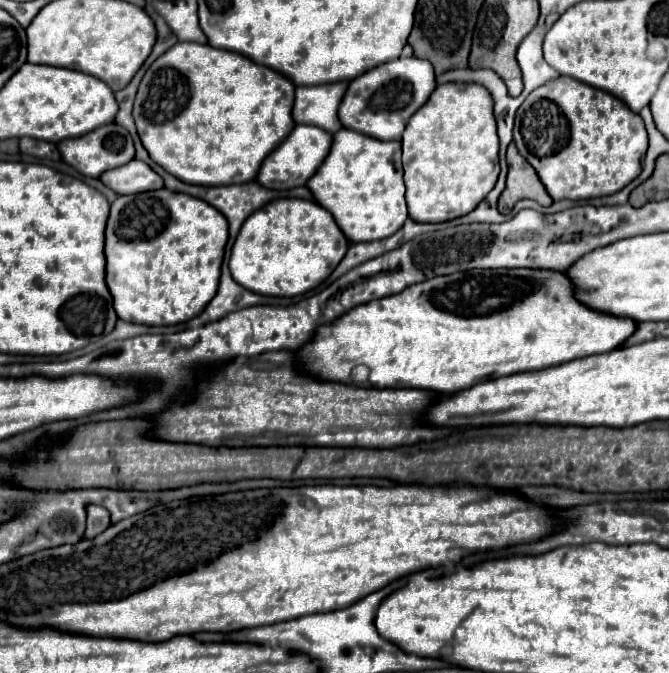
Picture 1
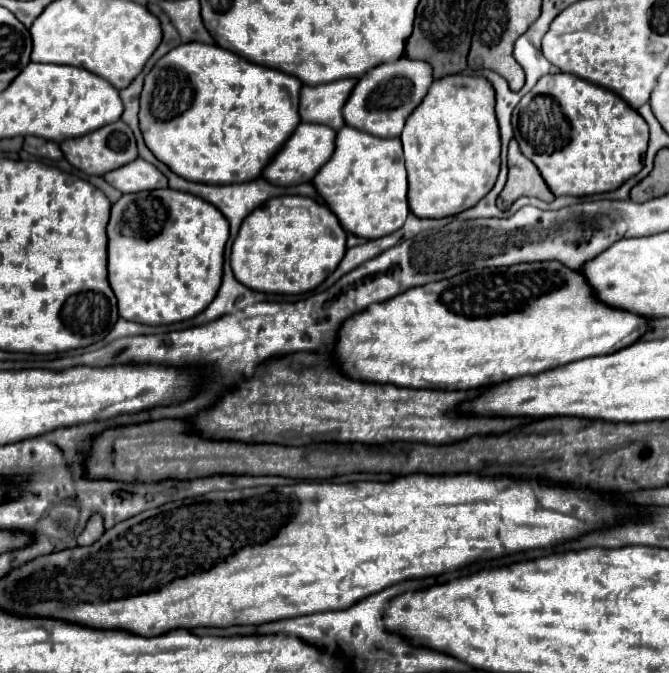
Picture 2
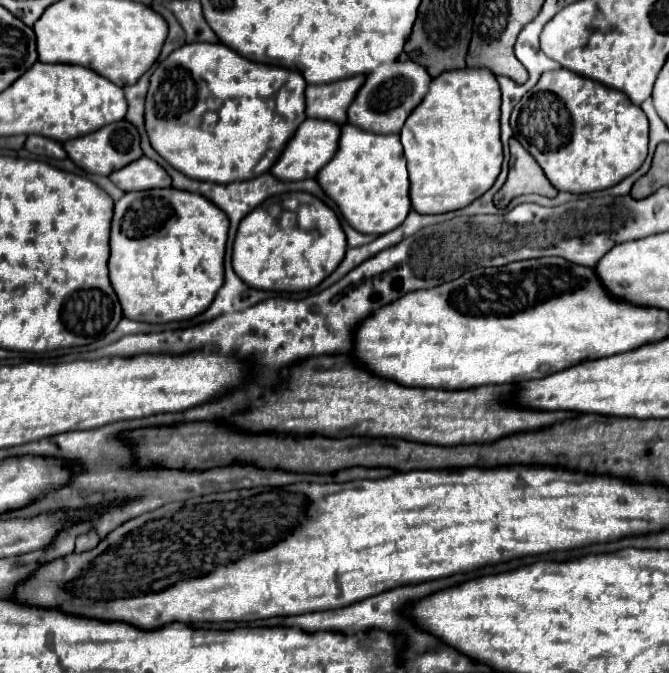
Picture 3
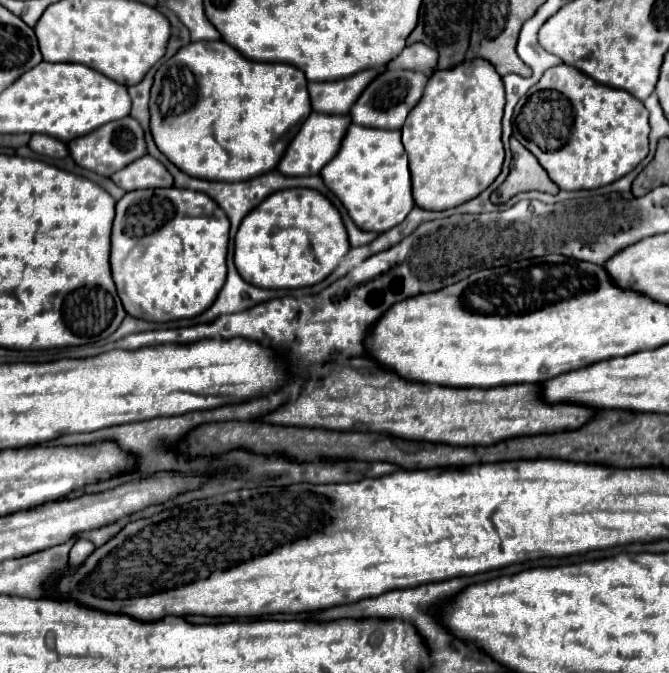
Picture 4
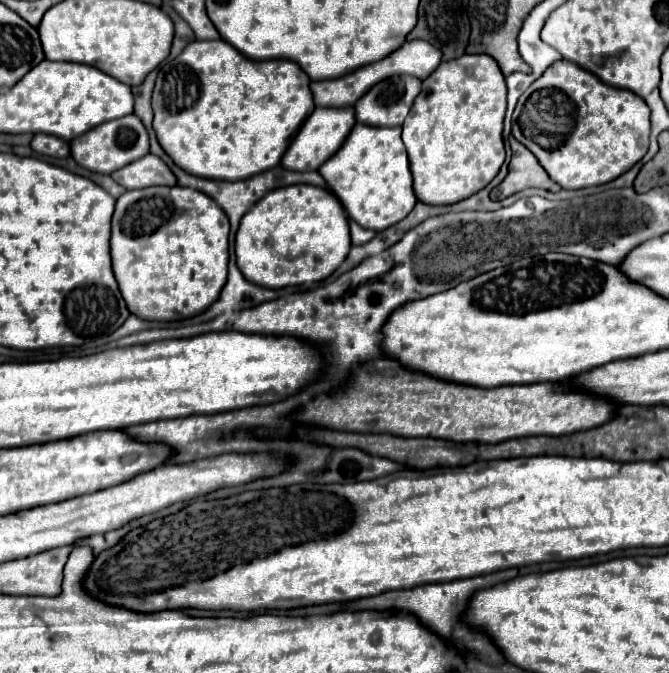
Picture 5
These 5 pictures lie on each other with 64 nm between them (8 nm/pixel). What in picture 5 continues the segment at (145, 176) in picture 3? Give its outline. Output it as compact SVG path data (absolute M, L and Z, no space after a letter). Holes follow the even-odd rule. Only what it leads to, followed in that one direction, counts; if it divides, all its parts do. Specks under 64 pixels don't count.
M148 154L112 174L112 178L126 190L148 188L148 186L172 186L176 184L170 168L154 154Z

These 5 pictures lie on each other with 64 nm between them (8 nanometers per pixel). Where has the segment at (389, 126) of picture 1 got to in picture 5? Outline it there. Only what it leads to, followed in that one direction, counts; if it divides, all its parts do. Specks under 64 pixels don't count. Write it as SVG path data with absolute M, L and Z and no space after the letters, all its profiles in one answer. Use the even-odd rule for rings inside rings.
M404 74L380 80L354 104L356 122L390 128L402 126L420 88L422 80Z

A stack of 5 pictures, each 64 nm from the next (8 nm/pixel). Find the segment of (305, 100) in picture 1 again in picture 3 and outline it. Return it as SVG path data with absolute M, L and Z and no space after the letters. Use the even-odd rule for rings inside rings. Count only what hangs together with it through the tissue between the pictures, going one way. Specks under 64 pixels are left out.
M352 76L348 80L336 80L332 84L306 86L306 112L308 118L330 120L334 124L346 124L346 110L356 96L364 76Z

